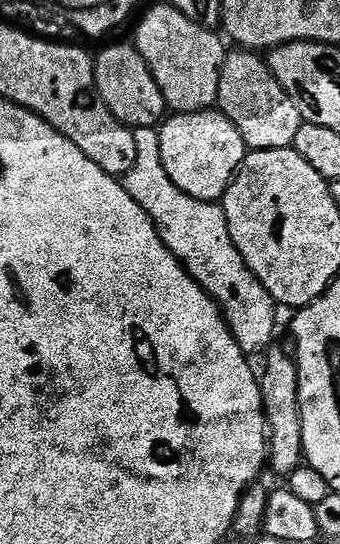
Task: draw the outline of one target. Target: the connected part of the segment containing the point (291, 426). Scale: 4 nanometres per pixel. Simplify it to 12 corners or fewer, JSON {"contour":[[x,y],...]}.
{"contour":[[268,348],[260,368],[269,441],[277,475],[302,466],[303,425],[297,361]]}

